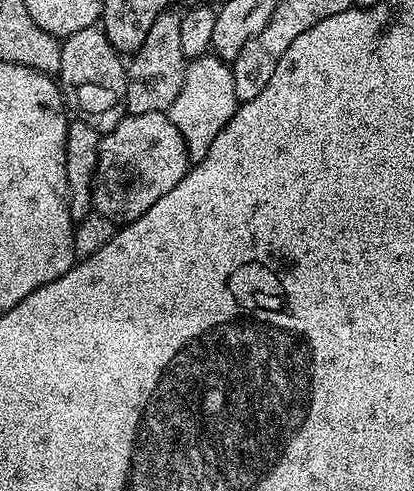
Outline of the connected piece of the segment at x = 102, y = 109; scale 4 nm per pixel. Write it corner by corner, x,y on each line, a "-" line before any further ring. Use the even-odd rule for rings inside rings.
95,25
73,31
73,35
62,38
59,50
61,67
57,74
57,84
66,108
101,135
113,131
113,127
117,127
117,123
128,116
127,65
124,58
113,47
113,43
109,43
102,28

